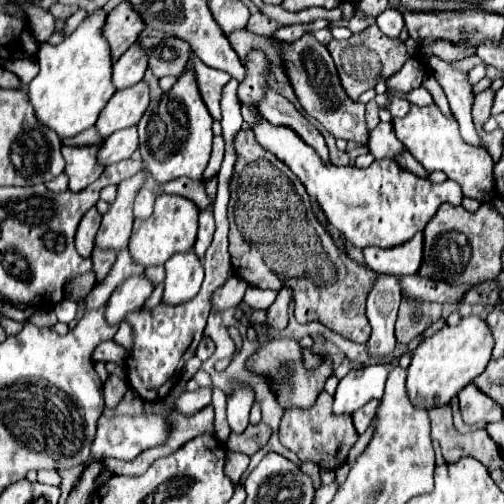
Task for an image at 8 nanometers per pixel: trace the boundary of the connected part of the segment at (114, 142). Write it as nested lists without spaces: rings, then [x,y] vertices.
[[[136,126],[126,128],[126,130],[118,130],[110,138],[104,140],[104,144],[100,148],[98,160],[100,160],[100,164],[110,166],[110,164],[116,164],[120,160],[130,158],[136,148],[138,148],[138,132],[136,132]]]

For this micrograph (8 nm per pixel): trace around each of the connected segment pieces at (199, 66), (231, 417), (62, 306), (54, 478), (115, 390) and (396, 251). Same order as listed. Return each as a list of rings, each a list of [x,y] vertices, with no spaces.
[[[194,58],[194,72],[198,78],[198,88],[200,94],[212,114],[214,120],[220,122],[222,114],[220,114],[220,98],[222,98],[222,88],[230,82],[230,76],[226,72],[220,70],[212,70],[208,66],[204,66],[198,58]]]
[[[236,386],[234,394],[228,396],[228,424],[232,432],[240,434],[246,430],[252,400],[254,400],[254,394],[248,386]]]
[[[62,300],[58,306],[56,306],[56,316],[58,316],[58,322],[72,322],[74,316],[76,316],[76,302],[72,300]]]
[[[40,470],[40,472],[38,472],[38,482],[40,482],[40,484],[58,486],[58,484],[60,484],[60,476],[58,476],[56,470]]]
[[[108,376],[108,380],[104,383],[104,402],[106,406],[116,406],[120,402],[120,398],[126,392],[126,380],[118,378],[118,376]]]
[[[418,232],[412,240],[390,248],[366,248],[364,258],[366,266],[380,274],[406,276],[414,275],[422,264],[422,250],[424,250],[424,234]]]

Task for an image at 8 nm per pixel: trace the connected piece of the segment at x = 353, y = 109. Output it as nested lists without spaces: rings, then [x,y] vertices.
[[[304,34],[294,42],[280,42],[280,60],[284,64],[286,76],[294,88],[294,94],[302,108],[316,118],[334,138],[342,138],[346,142],[358,142],[368,146],[370,132],[364,120],[364,104],[348,100],[344,90],[340,88],[340,80],[336,76],[336,66],[326,46],[320,44],[312,34]]]

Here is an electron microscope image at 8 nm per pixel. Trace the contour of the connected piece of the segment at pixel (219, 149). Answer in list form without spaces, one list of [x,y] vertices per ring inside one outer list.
[[[214,136],[214,148],[212,148],[208,168],[204,170],[204,180],[210,180],[218,174],[218,170],[222,166],[222,158],[224,158],[224,140],[222,140],[222,136]]]

